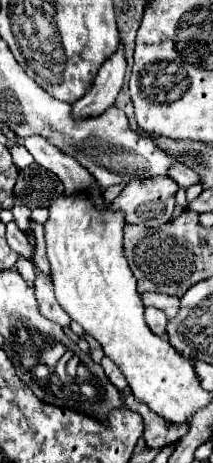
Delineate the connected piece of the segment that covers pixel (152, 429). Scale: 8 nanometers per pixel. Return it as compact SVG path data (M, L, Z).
M132 395L124 399L128 409L138 411L144 417L144 441L148 447L164 447L164 445L176 443L180 437L186 435L188 425L176 425L176 429L172 429L172 425L166 425L166 421L162 421L162 417L156 417L156 413L150 413L146 405L138 405L138 401L134 401Z

